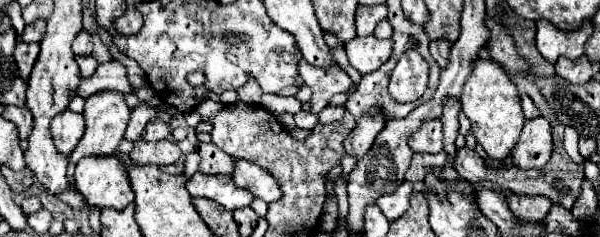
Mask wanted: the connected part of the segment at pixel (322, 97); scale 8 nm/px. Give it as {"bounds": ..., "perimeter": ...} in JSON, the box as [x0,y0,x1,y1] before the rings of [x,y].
{"bounds":[299,60,351,114],"perimeter":[[[299,60],[299,74],[303,78],[303,82],[313,90],[311,96],[311,114],[319,114],[331,100],[333,94],[337,92],[347,92],[351,88],[351,78],[337,66],[329,66],[329,68],[317,68],[307,64],[305,60]]]}

